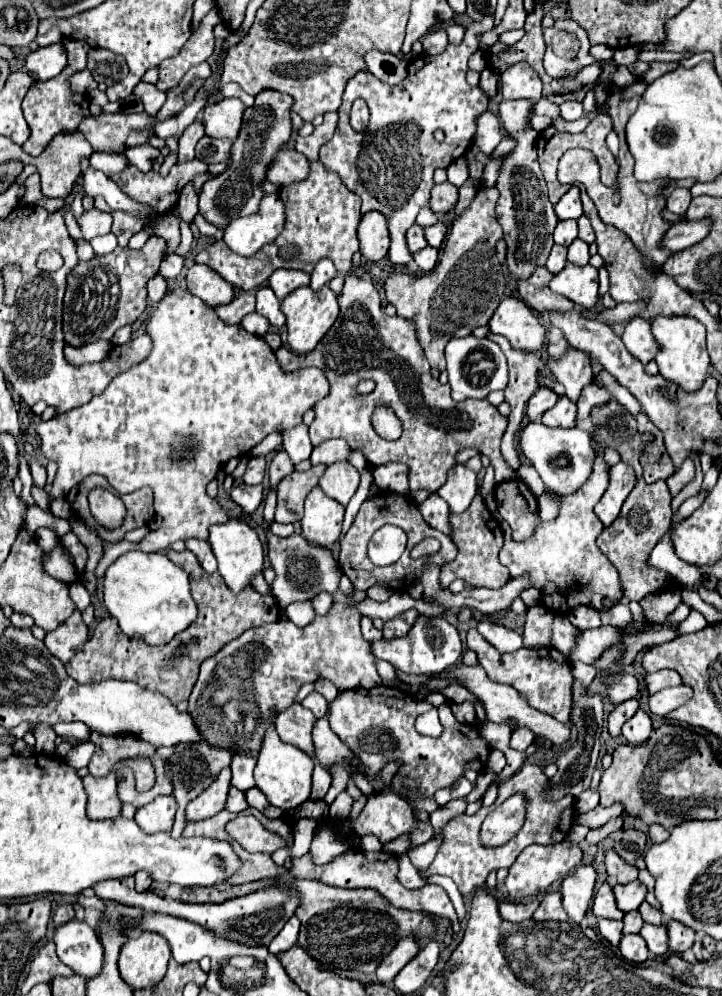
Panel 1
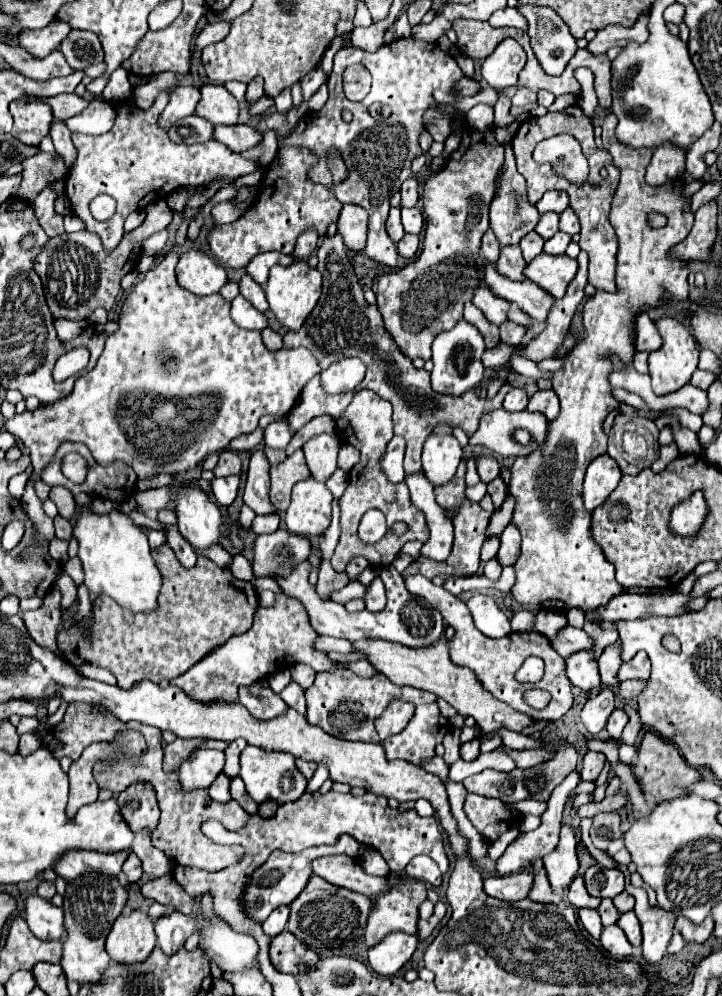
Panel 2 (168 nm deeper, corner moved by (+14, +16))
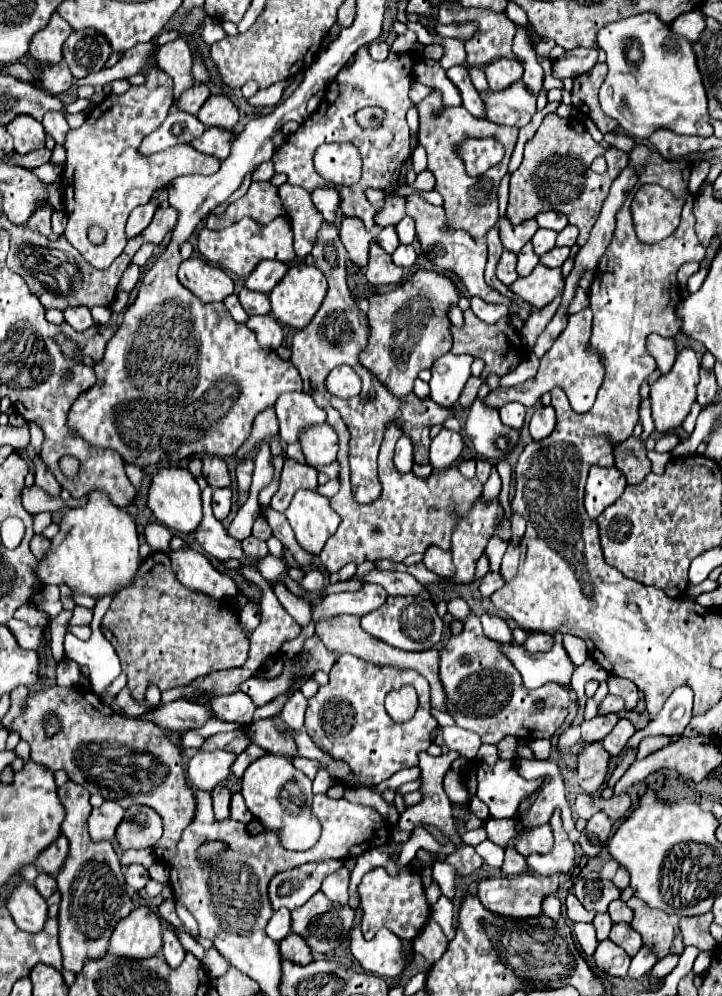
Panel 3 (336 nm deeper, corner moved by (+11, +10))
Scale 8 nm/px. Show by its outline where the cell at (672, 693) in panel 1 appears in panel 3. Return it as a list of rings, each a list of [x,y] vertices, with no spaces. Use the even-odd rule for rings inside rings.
[[[608,694],[600,706],[598,706],[598,714],[604,716],[604,714],[612,714],[612,712],[622,712],[624,710],[624,700],[620,696],[612,696]]]

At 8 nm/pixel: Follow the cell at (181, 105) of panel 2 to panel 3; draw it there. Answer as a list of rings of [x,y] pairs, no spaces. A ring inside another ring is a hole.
[[[194,84],[192,88],[188,88],[182,96],[180,96],[180,104],[178,108],[184,110],[184,112],[190,112],[190,114],[196,114],[200,110],[200,106],[208,100],[210,96],[210,90],[206,84]]]

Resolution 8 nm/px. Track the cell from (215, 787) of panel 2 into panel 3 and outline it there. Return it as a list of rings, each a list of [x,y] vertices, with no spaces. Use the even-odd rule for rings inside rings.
[[[216,786],[212,790],[212,802],[214,802],[214,816],[216,820],[226,820],[230,816],[230,790],[226,786]]]

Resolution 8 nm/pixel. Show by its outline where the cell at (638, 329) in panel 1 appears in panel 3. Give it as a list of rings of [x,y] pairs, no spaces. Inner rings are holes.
[[[650,336],[648,338],[648,348],[652,356],[656,358],[656,364],[662,374],[668,374],[670,368],[674,366],[676,360],[676,342],[672,338],[662,338],[662,336]]]

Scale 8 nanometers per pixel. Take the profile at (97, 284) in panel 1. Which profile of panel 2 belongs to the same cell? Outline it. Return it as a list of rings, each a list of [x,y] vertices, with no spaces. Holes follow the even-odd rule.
[[[157,200],[149,204],[149,208],[145,210],[147,210],[145,222],[139,228],[127,232],[121,244],[111,252],[105,252],[101,238],[89,230],[75,232],[75,234],[63,234],[63,236],[49,240],[45,250],[37,256],[35,270],[43,280],[47,306],[53,318],[87,320],[97,308],[105,308],[105,310],[113,308],[115,298],[121,290],[121,278],[137,268],[137,262],[143,254],[141,250],[143,240],[167,228],[173,218],[173,212],[169,210],[165,200]]]

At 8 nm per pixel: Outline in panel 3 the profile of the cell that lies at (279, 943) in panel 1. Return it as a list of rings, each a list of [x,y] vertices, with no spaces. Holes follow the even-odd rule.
[[[286,908],[276,910],[272,920],[266,926],[266,934],[276,942],[286,938],[290,934],[290,910],[286,910]]]

